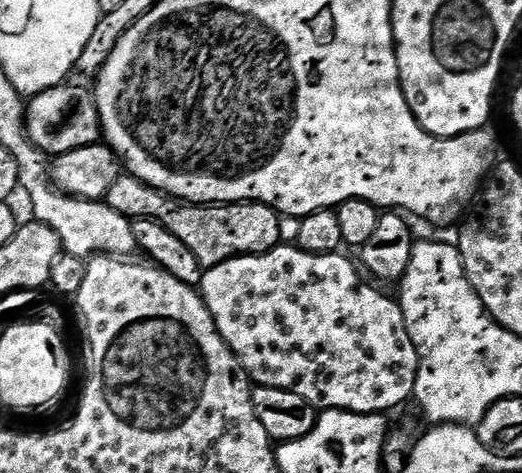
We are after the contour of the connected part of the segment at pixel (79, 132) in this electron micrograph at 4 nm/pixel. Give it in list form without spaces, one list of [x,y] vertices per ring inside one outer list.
[[[64,82],[30,97],[26,106],[27,137],[34,148],[41,149],[48,157],[63,156],[100,143],[103,128],[99,124],[95,97],[88,89],[86,92],[83,88],[74,88],[71,82]]]

